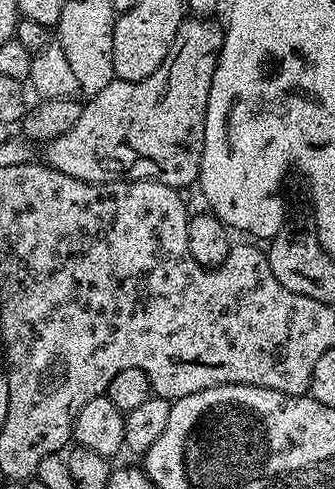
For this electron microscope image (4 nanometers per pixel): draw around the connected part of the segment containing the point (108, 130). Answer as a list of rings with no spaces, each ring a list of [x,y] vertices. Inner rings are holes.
[[[192,16],[189,17],[178,28],[178,36],[174,36],[174,44],[170,48],[170,52],[166,56],[166,60],[162,60],[159,66],[151,76],[141,82],[121,82],[113,80],[110,84],[106,84],[106,88],[102,88],[102,92],[91,95],[83,103],[84,111],[82,116],[78,116],[78,124],[74,124],[74,128],[70,128],[70,132],[66,132],[66,136],[58,136],[52,142],[47,143],[48,158],[47,165],[54,167],[58,172],[66,172],[66,176],[74,176],[83,182],[157,182],[158,184],[166,184],[177,188],[185,188],[197,181],[200,176],[200,165],[202,164],[202,152],[204,151],[204,133],[206,132],[206,108],[210,100],[210,84],[214,80],[214,68],[218,64],[218,56],[220,49],[224,43],[225,27],[220,26],[208,16]]]

